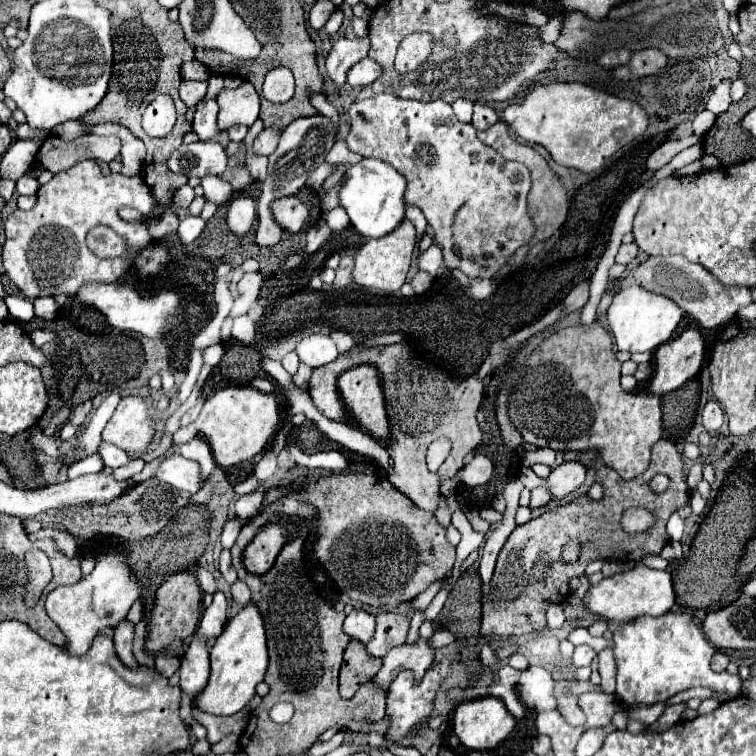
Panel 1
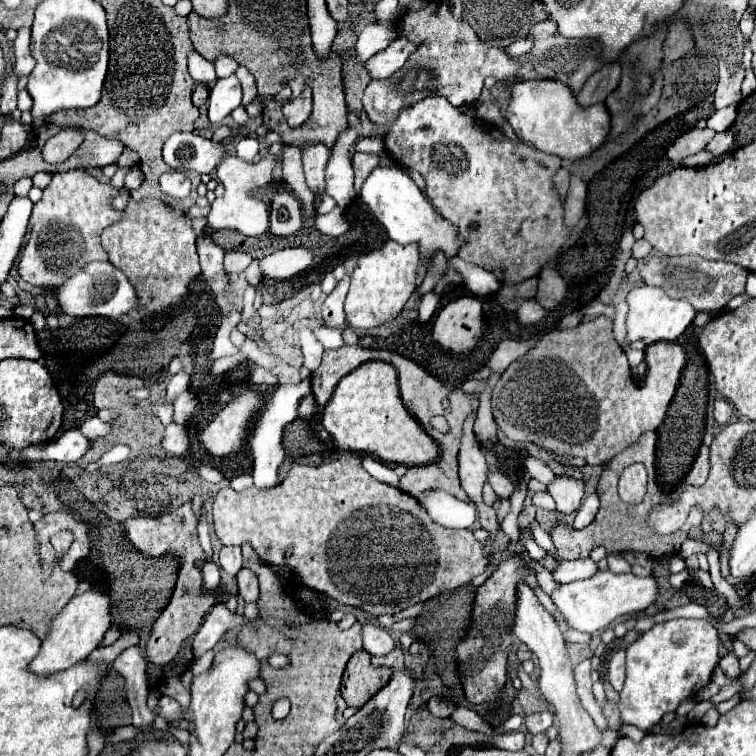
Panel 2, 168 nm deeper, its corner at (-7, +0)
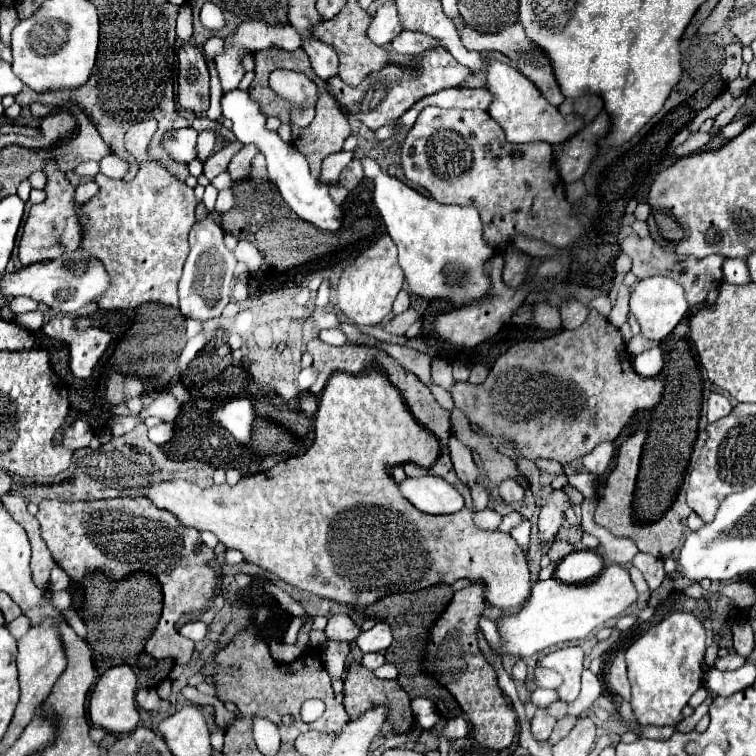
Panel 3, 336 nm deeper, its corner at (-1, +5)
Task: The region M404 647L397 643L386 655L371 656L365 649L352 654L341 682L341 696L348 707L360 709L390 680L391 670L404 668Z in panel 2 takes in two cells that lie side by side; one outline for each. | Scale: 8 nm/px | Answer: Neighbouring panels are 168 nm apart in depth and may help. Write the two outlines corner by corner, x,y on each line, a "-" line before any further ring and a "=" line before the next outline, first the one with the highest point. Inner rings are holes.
397,643
397,645
394,646
394,650
386,655
371,656
371,663
373,663
374,666
388,666
388,668
393,670
402,670
405,666
405,656
404,653
402,653
403,649
404,647
402,647
400,643
=
365,649
352,654
341,682
341,696
348,707
360,709
390,680
391,668
374,666
371,655

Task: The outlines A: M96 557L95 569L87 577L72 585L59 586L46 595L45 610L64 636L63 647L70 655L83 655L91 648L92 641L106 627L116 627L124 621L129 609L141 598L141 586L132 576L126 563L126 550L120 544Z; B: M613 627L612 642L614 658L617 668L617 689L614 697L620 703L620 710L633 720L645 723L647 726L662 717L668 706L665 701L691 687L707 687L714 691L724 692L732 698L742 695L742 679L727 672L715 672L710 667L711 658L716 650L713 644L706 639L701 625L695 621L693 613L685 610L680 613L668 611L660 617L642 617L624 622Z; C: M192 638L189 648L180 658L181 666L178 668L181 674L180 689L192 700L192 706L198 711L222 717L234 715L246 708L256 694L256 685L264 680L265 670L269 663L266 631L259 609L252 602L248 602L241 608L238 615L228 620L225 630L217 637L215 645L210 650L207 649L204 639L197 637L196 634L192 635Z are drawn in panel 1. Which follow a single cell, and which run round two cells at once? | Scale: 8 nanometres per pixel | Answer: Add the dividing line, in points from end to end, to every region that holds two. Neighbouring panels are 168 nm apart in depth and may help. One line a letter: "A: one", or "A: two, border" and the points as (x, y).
A: one
B: two, border (664, 702), (640, 705), (629, 716)
C: two, border (210, 650), (208, 652), (208, 678), (202, 689), (192, 700)

